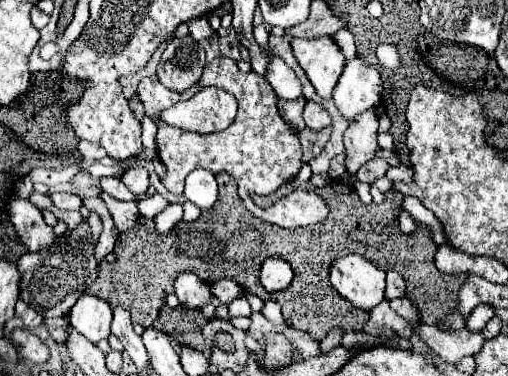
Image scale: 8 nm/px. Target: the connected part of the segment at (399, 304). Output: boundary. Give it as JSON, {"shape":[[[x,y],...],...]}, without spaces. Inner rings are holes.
{"shape":[[[408,298],[390,300],[390,308],[392,308],[396,314],[400,314],[400,316],[406,316],[406,318],[418,322],[418,312],[414,310],[414,306],[412,306],[412,302],[410,302]]]}

